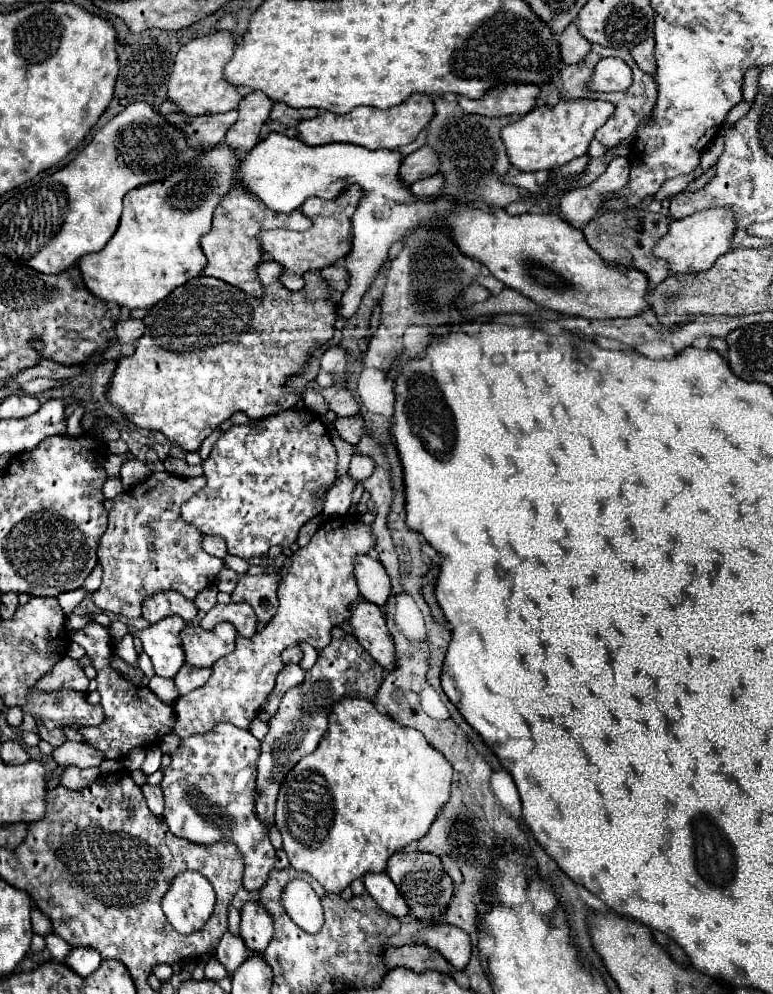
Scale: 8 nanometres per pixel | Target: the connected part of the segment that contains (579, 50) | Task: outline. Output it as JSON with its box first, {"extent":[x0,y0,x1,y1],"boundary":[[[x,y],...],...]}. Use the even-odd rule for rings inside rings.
{"extent":[559,23,591,65],"boundary":[[[571,23],[561,35],[559,35],[559,43],[561,43],[561,59],[563,63],[571,65],[571,63],[579,63],[591,49],[591,43],[585,41],[583,35],[577,33],[575,23]]]}

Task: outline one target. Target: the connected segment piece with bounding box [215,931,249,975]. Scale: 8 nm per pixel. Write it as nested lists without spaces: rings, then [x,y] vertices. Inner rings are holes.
[[[227,931],[227,933],[221,937],[215,955],[217,955],[217,959],[227,967],[227,973],[231,975],[231,973],[247,959],[249,953],[247,953],[245,943],[241,943],[241,937],[239,937],[237,933]]]

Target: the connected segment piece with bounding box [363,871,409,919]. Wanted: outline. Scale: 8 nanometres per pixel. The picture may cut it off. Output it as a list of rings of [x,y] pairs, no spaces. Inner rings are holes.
[[[385,871],[383,873],[367,873],[363,877],[363,883],[365,883],[365,889],[369,891],[369,895],[387,913],[391,913],[391,915],[395,915],[399,919],[409,913],[407,903],[403,901],[403,897],[399,895],[397,887],[393,885],[393,881],[389,879],[389,875]]]

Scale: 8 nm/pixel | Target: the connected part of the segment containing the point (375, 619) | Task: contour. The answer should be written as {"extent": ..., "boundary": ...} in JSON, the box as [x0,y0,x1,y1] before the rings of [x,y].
{"extent":[349,599,395,667],"boundary":[[[359,599],[351,607],[349,615],[351,635],[361,643],[361,647],[383,667],[393,667],[395,649],[391,635],[385,627],[383,611],[375,603]]]}

